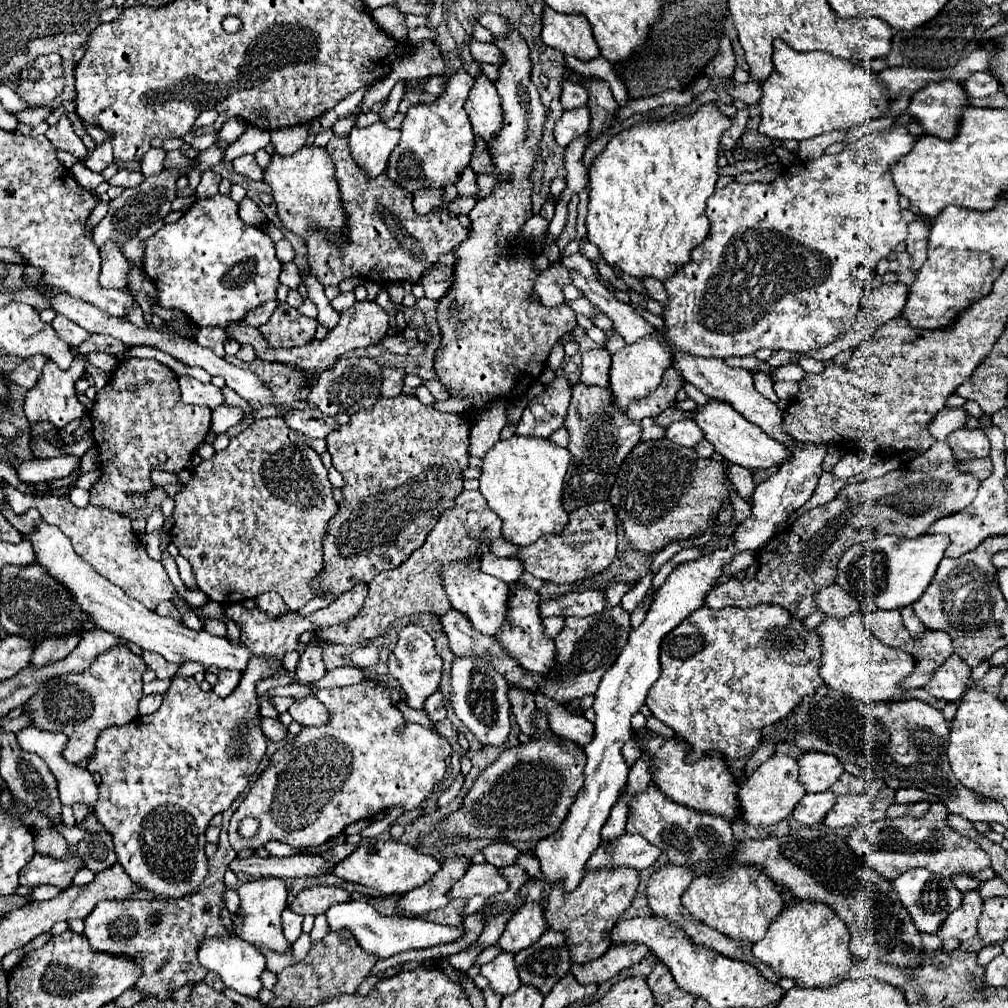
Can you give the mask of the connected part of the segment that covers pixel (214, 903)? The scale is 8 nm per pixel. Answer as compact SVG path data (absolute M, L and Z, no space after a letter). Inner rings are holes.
M216 882L204 890L198 890L192 896L184 896L178 900L124 900L124 902L100 902L92 914L84 920L84 936L88 938L90 946L96 952L112 954L112 956L122 956L130 960L142 960L142 976L136 980L134 988L142 992L144 998L156 998L156 1000L166 1000L172 998L174 990L182 988L184 984L194 984L204 980L206 970L198 962L198 948L204 938L218 938L218 936L228 936L228 928L222 922L222 908L224 908L224 896L226 886L224 882ZM152 916L158 918L158 922L152 922Z

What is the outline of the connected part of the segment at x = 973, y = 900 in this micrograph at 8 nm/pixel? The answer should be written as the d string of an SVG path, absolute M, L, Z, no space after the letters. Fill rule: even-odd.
M978 890L966 892L962 898L962 906L948 916L948 920L942 924L942 928L936 936L940 940L948 940L948 938L970 940L970 938L974 938L978 934L976 922L980 916L980 908L982 908L982 898L980 898Z

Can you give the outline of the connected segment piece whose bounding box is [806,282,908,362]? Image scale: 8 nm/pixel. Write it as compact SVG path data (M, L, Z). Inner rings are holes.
M896 282L882 284L880 288L868 290L868 294L864 294L864 298L862 298L862 306L860 306L860 312L858 312L852 328L846 334L842 334L838 340L828 344L826 348L806 352L806 356L826 362L848 348L856 348L862 340L872 336L878 326L882 326L888 320L902 314L906 296L908 296L908 286L896 284Z

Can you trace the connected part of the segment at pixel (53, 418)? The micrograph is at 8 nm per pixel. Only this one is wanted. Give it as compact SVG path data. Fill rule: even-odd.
M52 360L46 362L40 378L38 378L38 384L26 392L26 398L24 398L24 414L26 414L26 420L28 422L50 422L54 428L62 430L66 424L70 424L72 420L76 418L82 418L86 408L80 404L80 400L76 398L76 392L74 392L74 382L86 372L84 370L84 364L82 360L76 360L72 362L72 368L68 372L56 368L56 364L52 364Z

